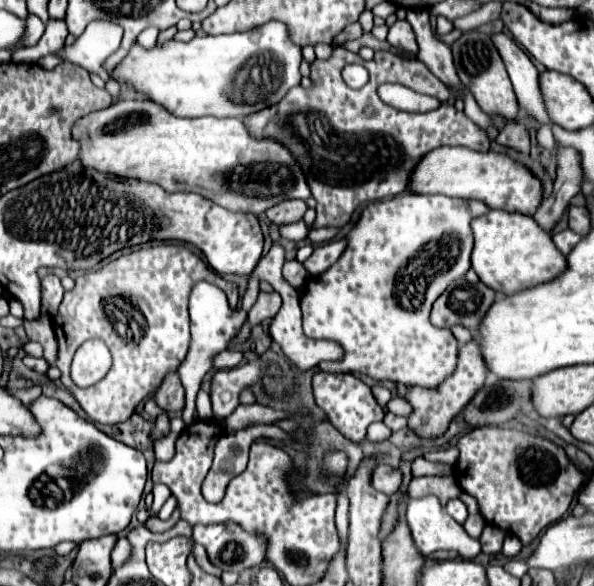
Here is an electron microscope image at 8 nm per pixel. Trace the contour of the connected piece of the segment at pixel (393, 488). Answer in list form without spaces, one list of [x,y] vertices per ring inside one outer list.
[[[380,464],[380,468],[374,470],[374,488],[378,488],[380,492],[396,494],[400,490],[400,486],[402,486],[402,470],[400,468]]]

